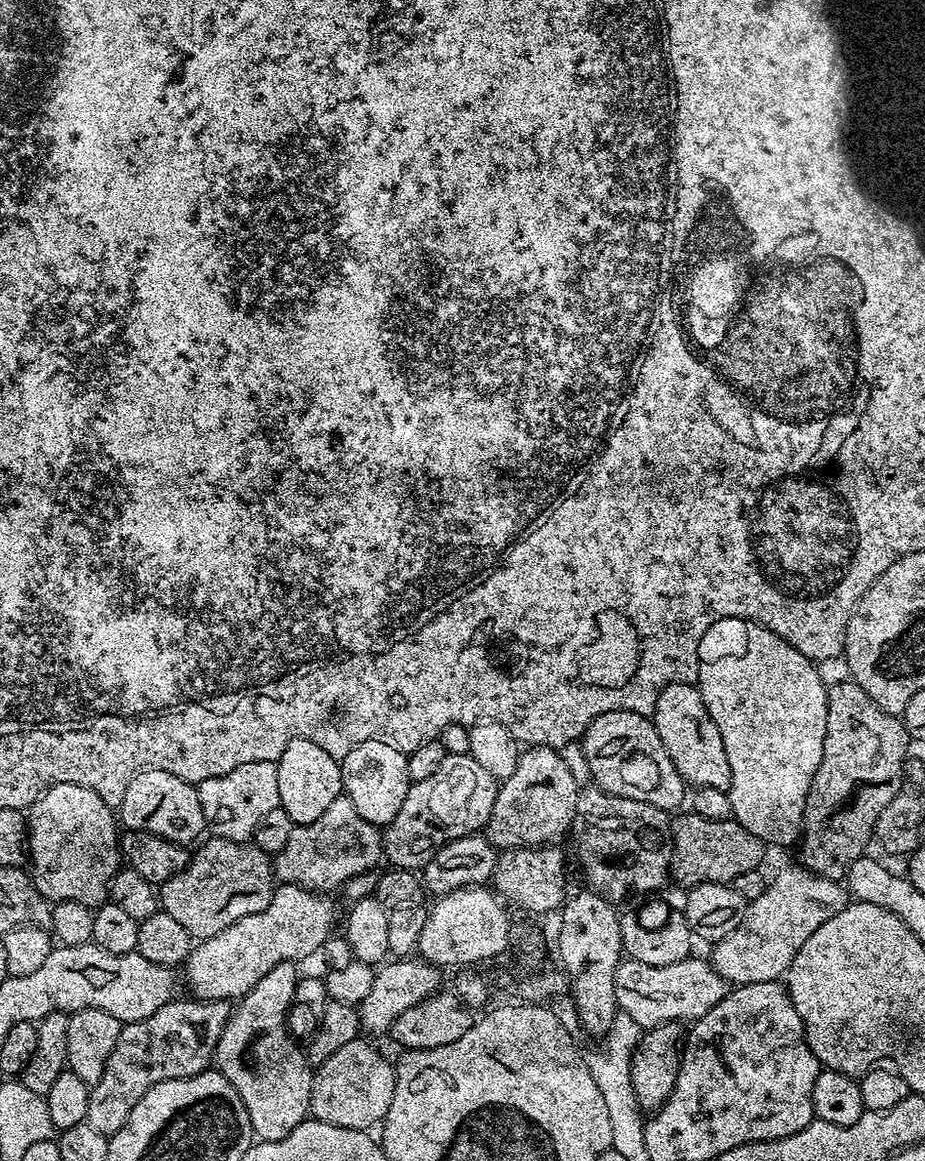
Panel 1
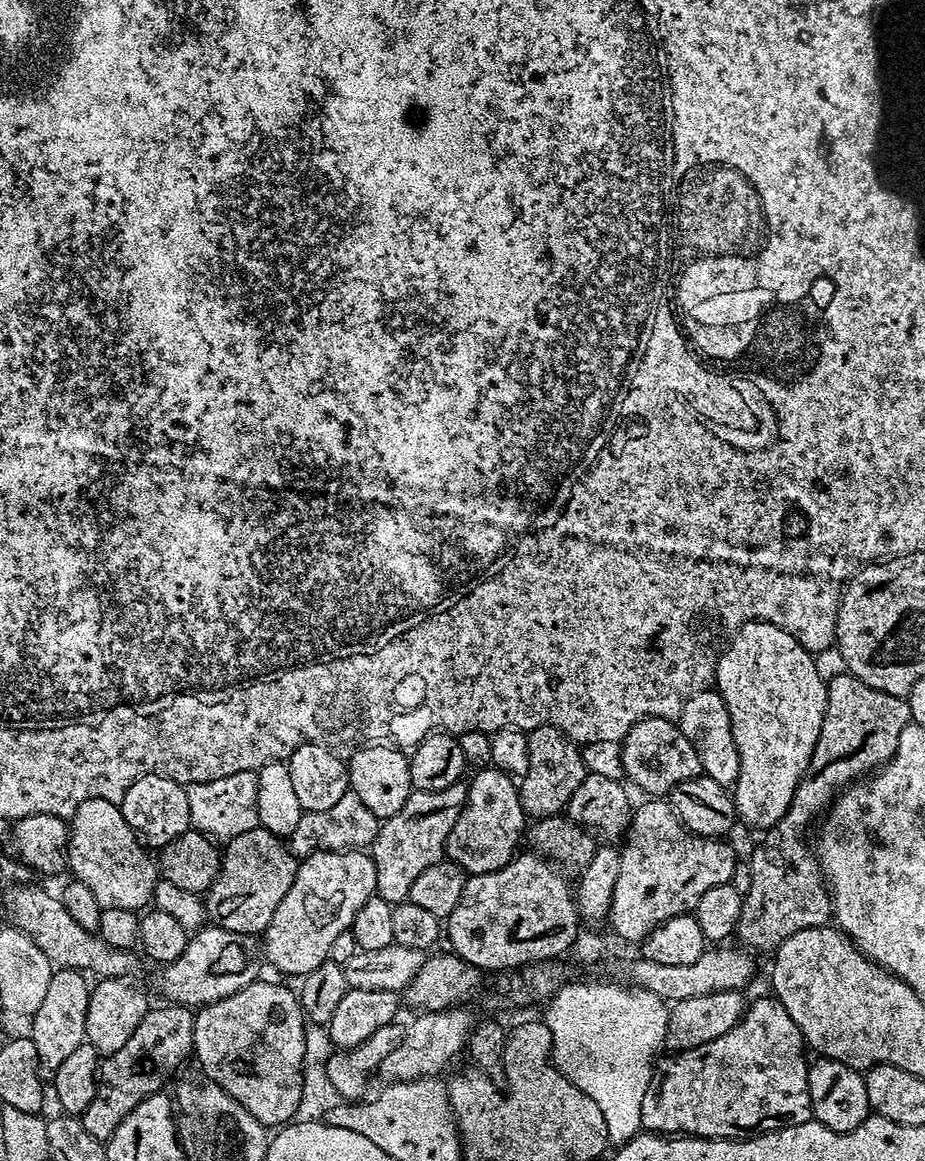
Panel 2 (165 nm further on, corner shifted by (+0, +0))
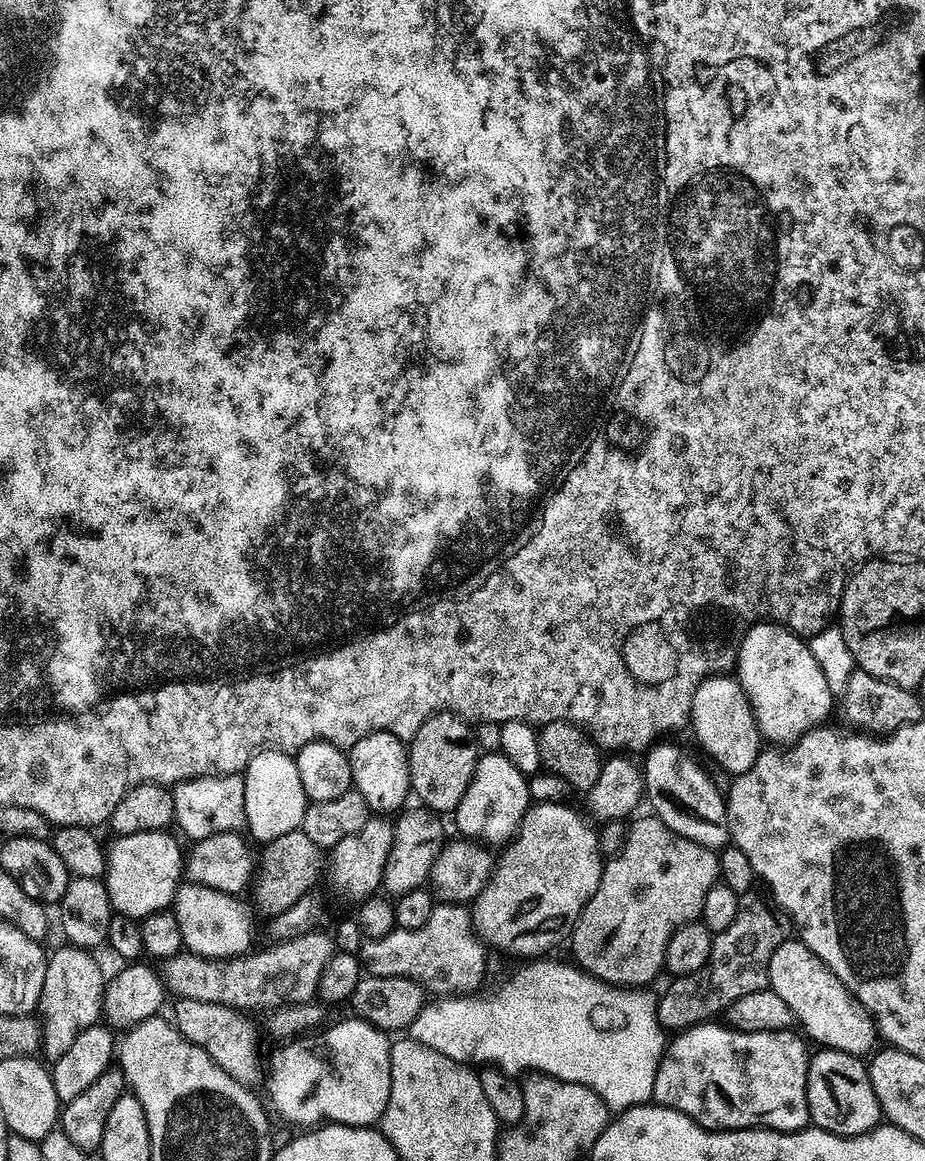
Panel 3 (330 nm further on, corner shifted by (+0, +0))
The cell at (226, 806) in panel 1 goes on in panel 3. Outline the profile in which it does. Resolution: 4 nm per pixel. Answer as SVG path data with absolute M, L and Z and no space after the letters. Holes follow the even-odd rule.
M243 775L199 776L197 780L182 780L171 789L171 793L174 798L175 827L180 827L189 836L189 841L195 842L219 832L240 832L245 827L246 794Z

